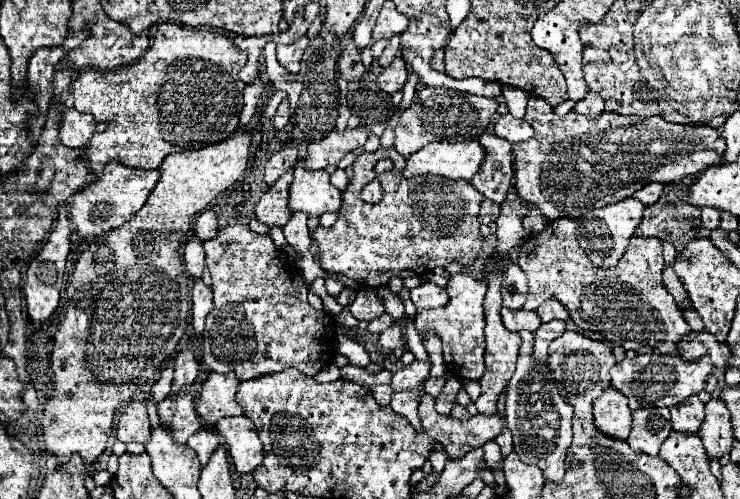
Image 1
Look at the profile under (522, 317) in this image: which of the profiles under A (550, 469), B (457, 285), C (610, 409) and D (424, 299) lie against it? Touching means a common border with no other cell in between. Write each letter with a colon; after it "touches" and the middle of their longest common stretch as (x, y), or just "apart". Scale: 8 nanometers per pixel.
A: touches (527, 330)
B: apart
C: apart
D: apart

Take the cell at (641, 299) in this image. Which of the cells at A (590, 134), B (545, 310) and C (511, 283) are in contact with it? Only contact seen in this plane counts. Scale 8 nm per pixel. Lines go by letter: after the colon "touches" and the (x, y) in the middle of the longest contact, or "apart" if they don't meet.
A: touches (562, 217)
B: touches (558, 302)
C: touches (527, 282)

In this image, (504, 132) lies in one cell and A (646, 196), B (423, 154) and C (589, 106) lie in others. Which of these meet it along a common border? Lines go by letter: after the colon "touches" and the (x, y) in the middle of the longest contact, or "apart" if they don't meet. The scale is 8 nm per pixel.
A: apart
B: apart
C: apart

